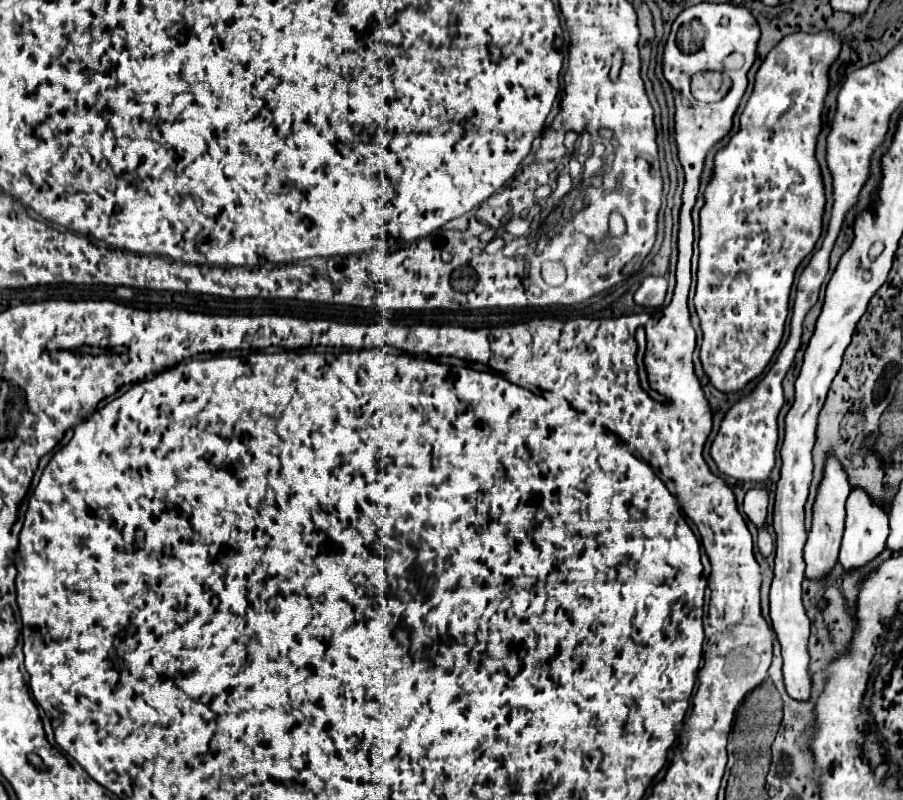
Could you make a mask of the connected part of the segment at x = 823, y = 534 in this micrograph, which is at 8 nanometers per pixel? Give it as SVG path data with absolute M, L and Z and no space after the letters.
M830 456L826 460L824 478L818 488L818 496L814 502L814 518L812 518L812 530L808 534L808 542L804 548L804 560L806 560L806 578L808 580L820 580L826 574L830 574L830 568L838 562L838 550L842 544L842 532L844 532L844 520L846 520L846 496L850 494L846 472L842 470L840 462Z

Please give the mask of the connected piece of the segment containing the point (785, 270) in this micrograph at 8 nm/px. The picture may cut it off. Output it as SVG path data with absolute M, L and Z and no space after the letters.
M820 32L820 34L790 34L786 36L778 46L770 50L766 60L762 62L760 70L756 72L756 82L750 100L746 102L746 108L740 116L740 130L728 140L728 146L716 152L714 156L714 170L712 178L704 190L704 206L700 210L700 260L698 260L698 284L696 284L696 296L694 296L694 306L700 316L700 326L704 332L702 348L700 348L700 360L704 366L704 372L708 374L710 382L720 390L720 392L736 392L742 390L750 380L762 374L770 358L774 356L776 348L780 346L782 334L784 334L784 322L788 316L788 300L790 300L790 288L794 280L794 272L798 264L814 250L816 240L820 238L822 232L822 214L824 214L824 184L822 184L822 174L820 166L814 158L814 148L816 148L816 136L820 134L822 126L822 108L824 108L824 98L828 94L828 68L830 64L838 58L840 52L840 40L832 32Z

